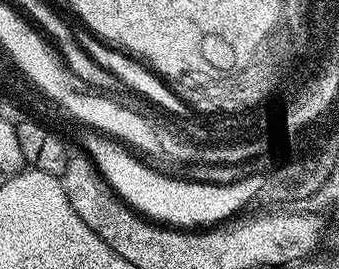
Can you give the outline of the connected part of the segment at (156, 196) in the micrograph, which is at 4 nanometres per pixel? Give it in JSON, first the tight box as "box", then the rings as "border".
{"box":[83,131,267,227],"border":[[[89,131],[83,149],[92,157],[98,171],[126,205],[146,218],[169,227],[212,227],[236,218],[242,212],[241,201],[245,205],[251,204],[260,193],[262,195],[267,185],[265,177],[249,175],[242,176],[241,183],[230,185],[204,185],[173,175],[173,205],[167,205],[167,201],[163,201],[163,189],[151,189],[151,185],[147,185],[147,173],[143,173],[146,162],[139,159],[139,167],[137,161],[131,163],[134,154],[124,144]]]}

